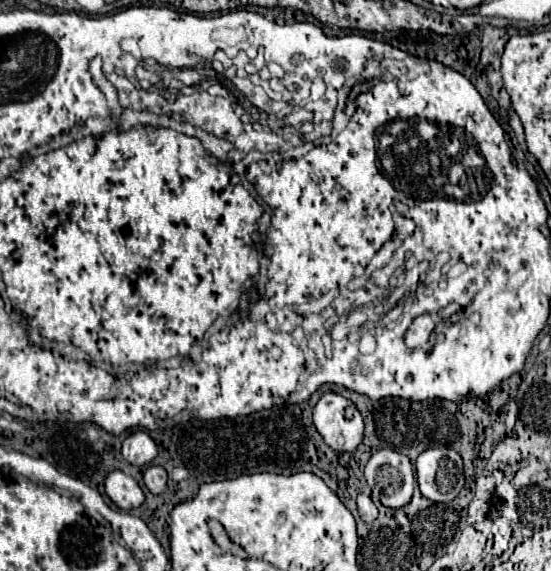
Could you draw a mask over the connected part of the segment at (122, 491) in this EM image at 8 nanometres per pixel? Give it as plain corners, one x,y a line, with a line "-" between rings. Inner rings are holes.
111,471
105,477
105,491
107,491
109,499
123,511
139,507
145,499
137,481
133,477
125,475
123,471

